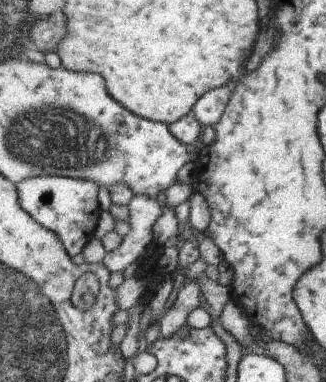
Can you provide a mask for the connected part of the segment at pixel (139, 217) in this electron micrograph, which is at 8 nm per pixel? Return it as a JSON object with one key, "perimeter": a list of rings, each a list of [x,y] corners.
{"perimeter":[[[135,196],[130,206],[132,231],[123,245],[106,260],[111,271],[125,271],[137,259],[143,258],[153,243],[153,229],[165,211],[163,199],[151,196]]]}

